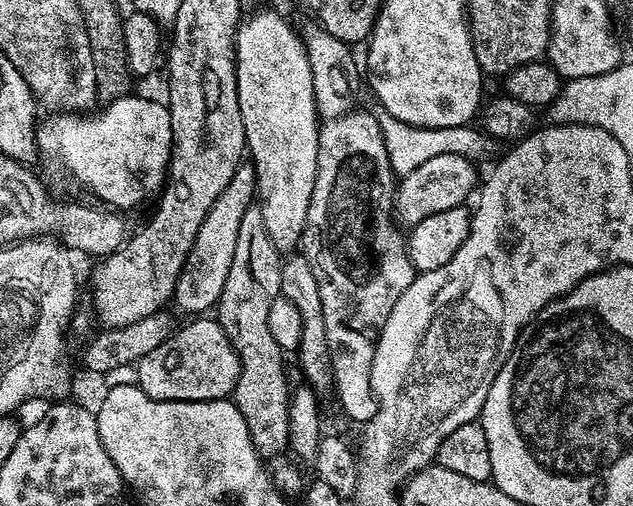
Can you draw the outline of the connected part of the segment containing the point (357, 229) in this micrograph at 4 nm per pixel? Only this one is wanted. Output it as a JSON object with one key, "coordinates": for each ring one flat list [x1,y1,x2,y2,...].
{"coordinates":[[312,24,303,29,303,40,311,63,317,116,321,122,317,134,315,187,311,191,300,248,307,263,311,263,311,271,315,271,319,299,323,299,323,323,327,327,327,347,333,364,335,398,351,420,364,423,377,416,377,397,371,387,377,336,381,334,391,307,395,307,399,295,403,295,413,282,415,270,409,258,406,234,401,234,402,230,395,224,395,172,378,118,373,113,349,113,353,101,349,98,349,73,345,69,353,65,353,53,349,50,352,48,335,39,335,35,321,28,320,24]]}

